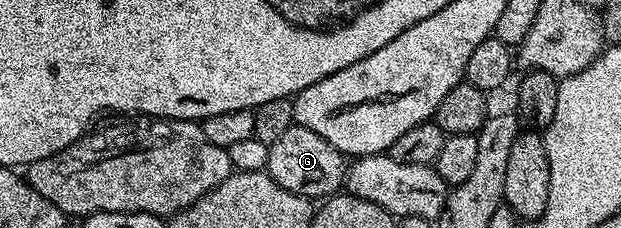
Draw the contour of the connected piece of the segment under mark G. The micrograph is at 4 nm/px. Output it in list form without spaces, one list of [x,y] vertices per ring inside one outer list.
[[[293,123],[281,138],[269,145],[266,173],[285,190],[308,198],[326,198],[336,195],[344,187],[349,164],[342,152],[338,152],[321,134],[305,130],[305,126]]]

